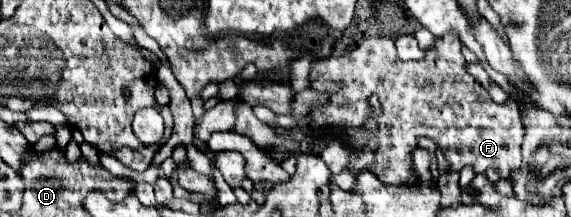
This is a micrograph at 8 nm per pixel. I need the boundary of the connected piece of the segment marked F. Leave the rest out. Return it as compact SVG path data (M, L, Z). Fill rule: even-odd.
M443 34L437 38L435 46L425 50L425 58L419 62L403 62L397 58L395 46L391 38L369 38L355 52L341 58L315 58L309 72L309 84L317 92L327 92L329 102L323 108L311 112L314 126L321 129L343 128L345 134L340 135L340 143L349 150L351 160L345 166L353 174L361 170L371 170L381 178L381 182L389 182L391 186L413 186L417 182L417 174L413 174L413 150L417 148L419 138L431 138L441 154L447 160L447 168L451 172L459 172L463 166L473 166L477 174L485 174L491 182L499 182L501 178L509 178L513 170L521 166L521 116L515 100L507 100L505 104L495 104L487 98L485 90L473 76L466 71L466 61L461 52L463 42L459 34ZM377 94L381 102L381 116L375 118L377 134L371 140L357 142L353 134L365 126L371 118L369 96Z

